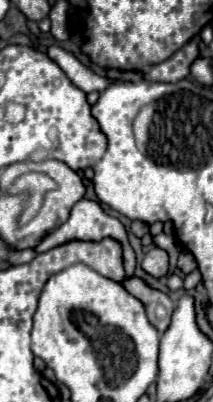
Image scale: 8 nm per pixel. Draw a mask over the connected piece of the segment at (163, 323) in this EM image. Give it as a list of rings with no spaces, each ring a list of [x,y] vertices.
[[[138,277],[126,279],[124,287],[138,301],[142,301],[142,305],[146,309],[146,315],[148,315],[150,323],[156,327],[156,331],[164,333],[164,329],[168,329],[168,321],[172,321],[172,309],[174,309],[174,303],[170,301],[170,297],[166,293],[162,293],[162,291],[156,291],[156,289],[148,287]]]

